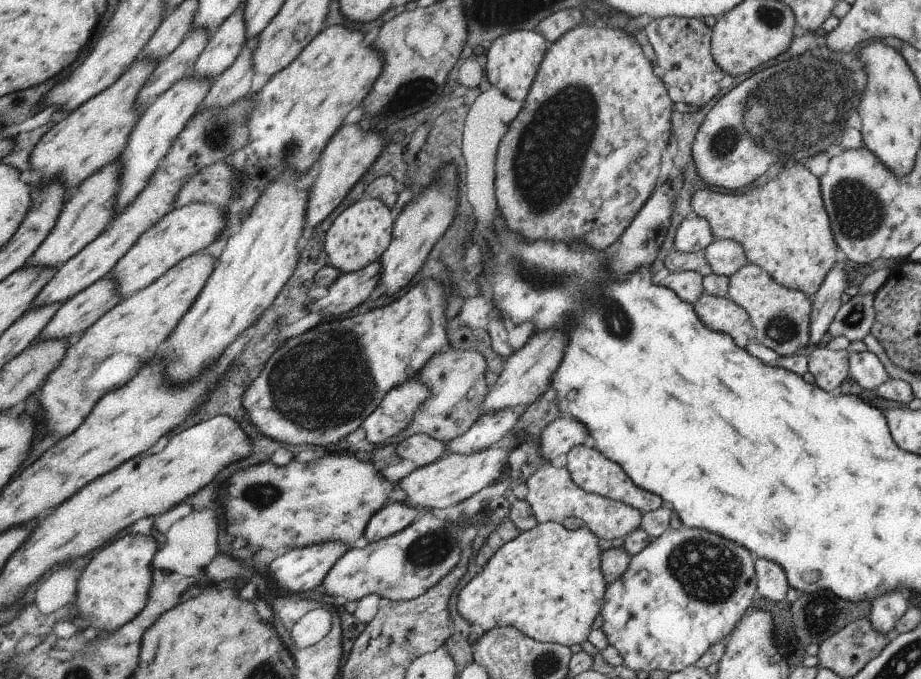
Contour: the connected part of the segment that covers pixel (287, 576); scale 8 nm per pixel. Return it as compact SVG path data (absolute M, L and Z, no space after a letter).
M344 541L294 548L270 564L270 572L282 590L300 594L318 588L340 557L350 549Z

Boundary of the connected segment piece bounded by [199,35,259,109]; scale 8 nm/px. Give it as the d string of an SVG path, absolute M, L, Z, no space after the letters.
M256 35L245 43L234 62L215 80L199 109L207 109L209 106L222 108L249 92L255 74L251 55L258 42L259 36Z

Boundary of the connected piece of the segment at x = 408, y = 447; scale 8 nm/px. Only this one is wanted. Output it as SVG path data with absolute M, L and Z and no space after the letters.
M424 433L409 434L396 444L396 452L401 459L412 460L423 467L446 455L447 444Z

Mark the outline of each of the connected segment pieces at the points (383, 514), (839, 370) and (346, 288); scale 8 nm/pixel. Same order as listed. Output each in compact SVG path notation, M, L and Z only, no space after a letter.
M393 501L384 506L371 518L365 532L363 533L369 542L386 538L404 530L420 517L420 508L411 507L406 503Z
M816 346L811 349L807 350L808 366L816 378L816 384L828 392L838 391L840 384L850 375L850 348L832 350L826 346Z
M380 260L371 262L366 268L351 273L342 273L341 276L328 288L328 294L320 300L313 300L309 305L310 312L320 310L327 318L338 318L340 314L346 314L349 310L356 308L369 299L372 299L379 292L377 289L381 284L381 271L383 266Z

